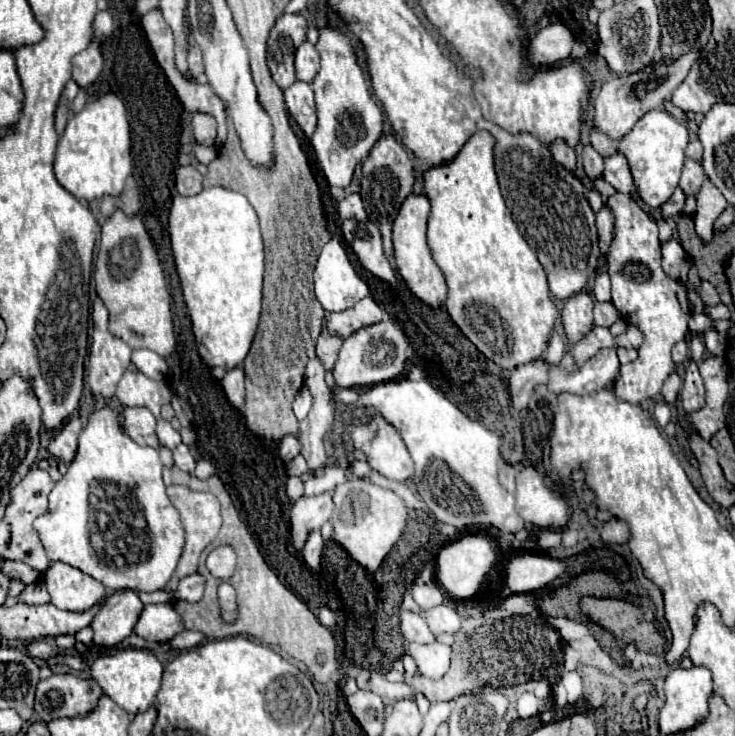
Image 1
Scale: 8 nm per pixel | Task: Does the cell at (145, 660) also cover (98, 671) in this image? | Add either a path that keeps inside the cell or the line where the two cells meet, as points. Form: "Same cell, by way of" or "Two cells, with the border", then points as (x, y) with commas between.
Same cell, by way of (136, 654), (114, 669)

